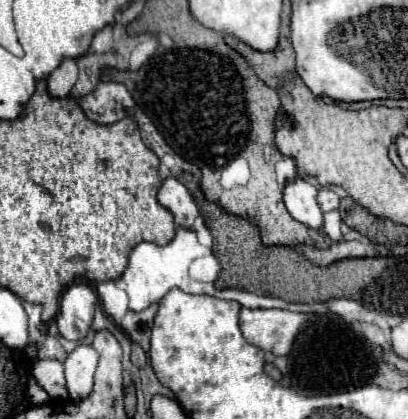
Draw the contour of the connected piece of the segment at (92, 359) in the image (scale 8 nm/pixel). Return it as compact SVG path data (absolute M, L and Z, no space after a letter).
M79 345L65 359L65 379L73 401L85 399L93 391L93 375L99 355L91 345Z

